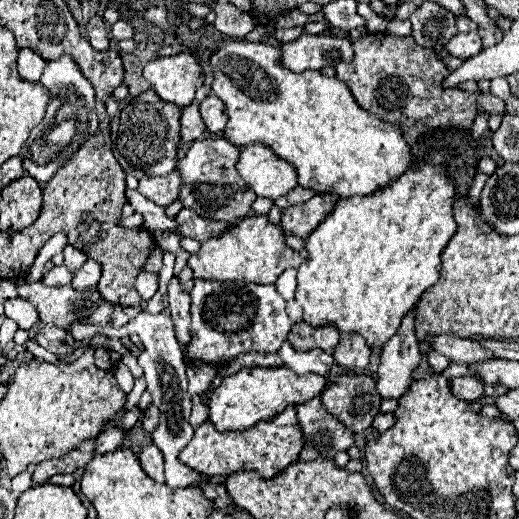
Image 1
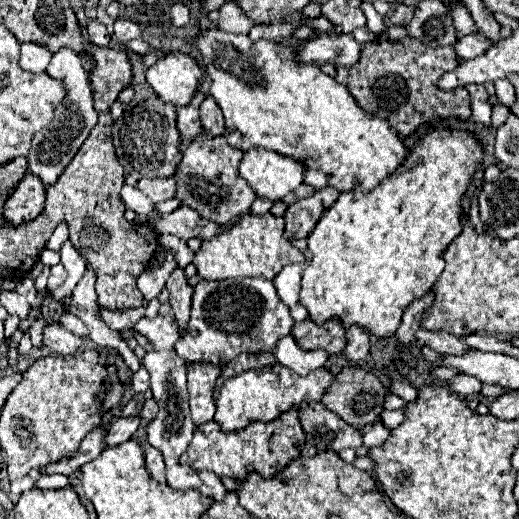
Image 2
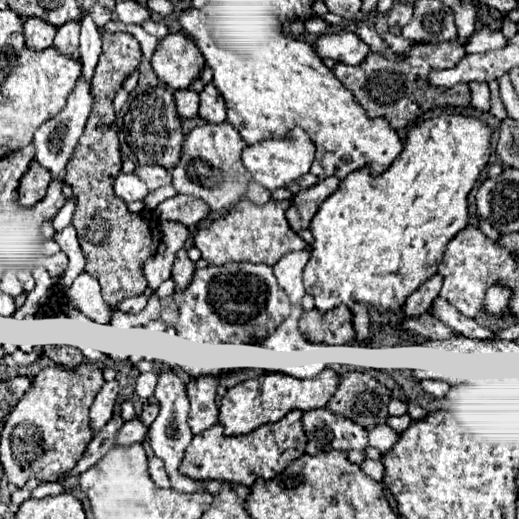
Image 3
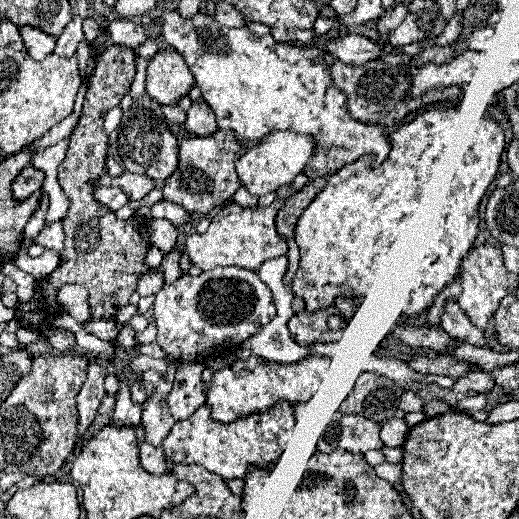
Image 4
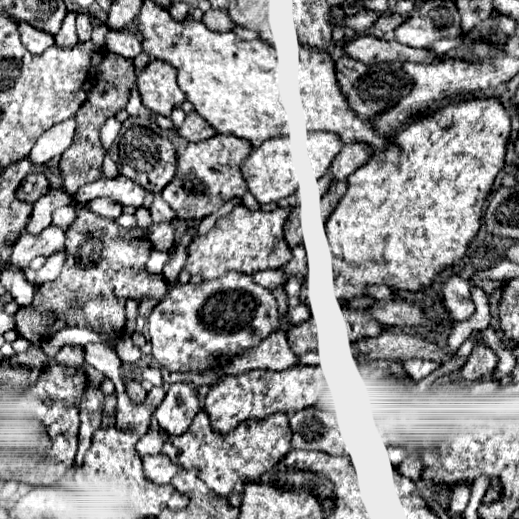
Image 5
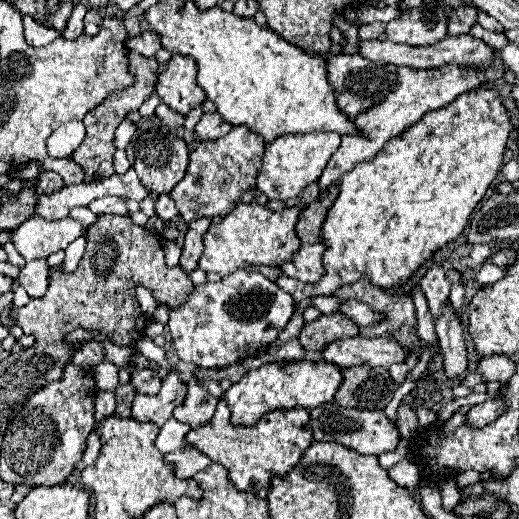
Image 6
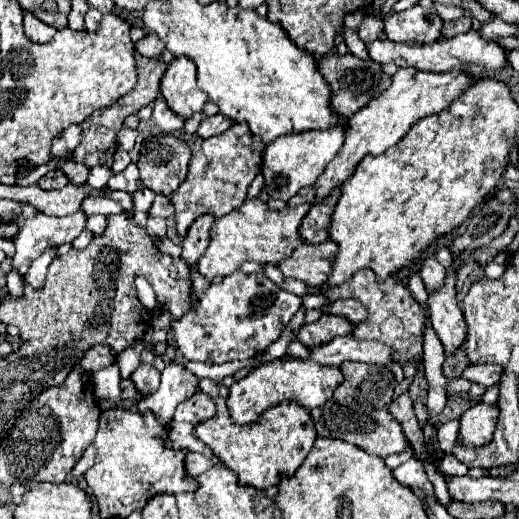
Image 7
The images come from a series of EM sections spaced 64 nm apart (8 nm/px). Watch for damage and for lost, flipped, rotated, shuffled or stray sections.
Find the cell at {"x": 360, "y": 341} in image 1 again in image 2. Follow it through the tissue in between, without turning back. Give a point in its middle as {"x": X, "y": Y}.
{"x": 358, "y": 340}

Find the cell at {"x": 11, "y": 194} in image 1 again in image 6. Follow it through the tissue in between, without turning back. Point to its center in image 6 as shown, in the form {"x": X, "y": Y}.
{"x": 50, "y": 182}

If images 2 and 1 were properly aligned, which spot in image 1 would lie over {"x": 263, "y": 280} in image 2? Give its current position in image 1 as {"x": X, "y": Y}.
{"x": 263, "y": 280}

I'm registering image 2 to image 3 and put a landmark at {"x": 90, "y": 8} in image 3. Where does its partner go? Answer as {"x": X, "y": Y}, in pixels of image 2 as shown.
{"x": 89, "y": 26}

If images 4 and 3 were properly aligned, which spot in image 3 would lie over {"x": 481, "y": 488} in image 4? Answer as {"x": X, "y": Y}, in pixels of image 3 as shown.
{"x": 477, "y": 502}

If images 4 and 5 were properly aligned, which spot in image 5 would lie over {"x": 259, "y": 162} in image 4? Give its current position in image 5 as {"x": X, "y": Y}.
{"x": 260, "y": 168}

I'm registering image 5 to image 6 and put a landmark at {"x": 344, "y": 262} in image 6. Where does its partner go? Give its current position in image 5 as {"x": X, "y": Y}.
{"x": 356, "y": 259}

